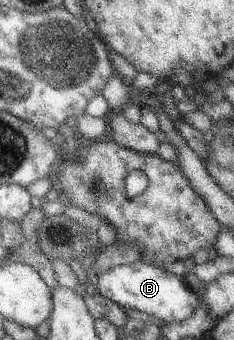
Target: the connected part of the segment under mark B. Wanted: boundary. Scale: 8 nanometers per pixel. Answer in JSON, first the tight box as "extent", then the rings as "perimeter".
{"extent":[97,260,200,323],"perimeter":[[[143,260],[126,265],[116,265],[102,274],[97,281],[100,294],[115,301],[123,310],[137,309],[156,316],[166,323],[178,323],[189,318],[200,303],[196,292],[184,278],[180,278]]]}

